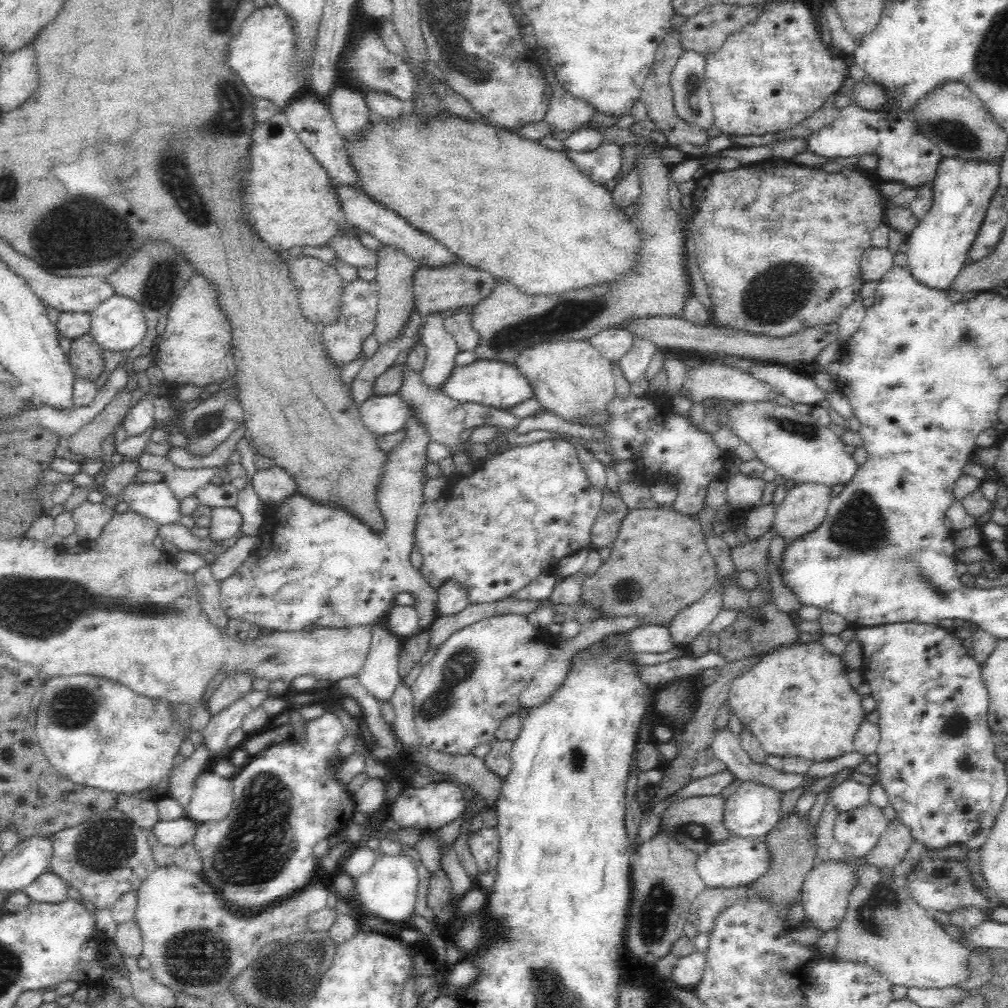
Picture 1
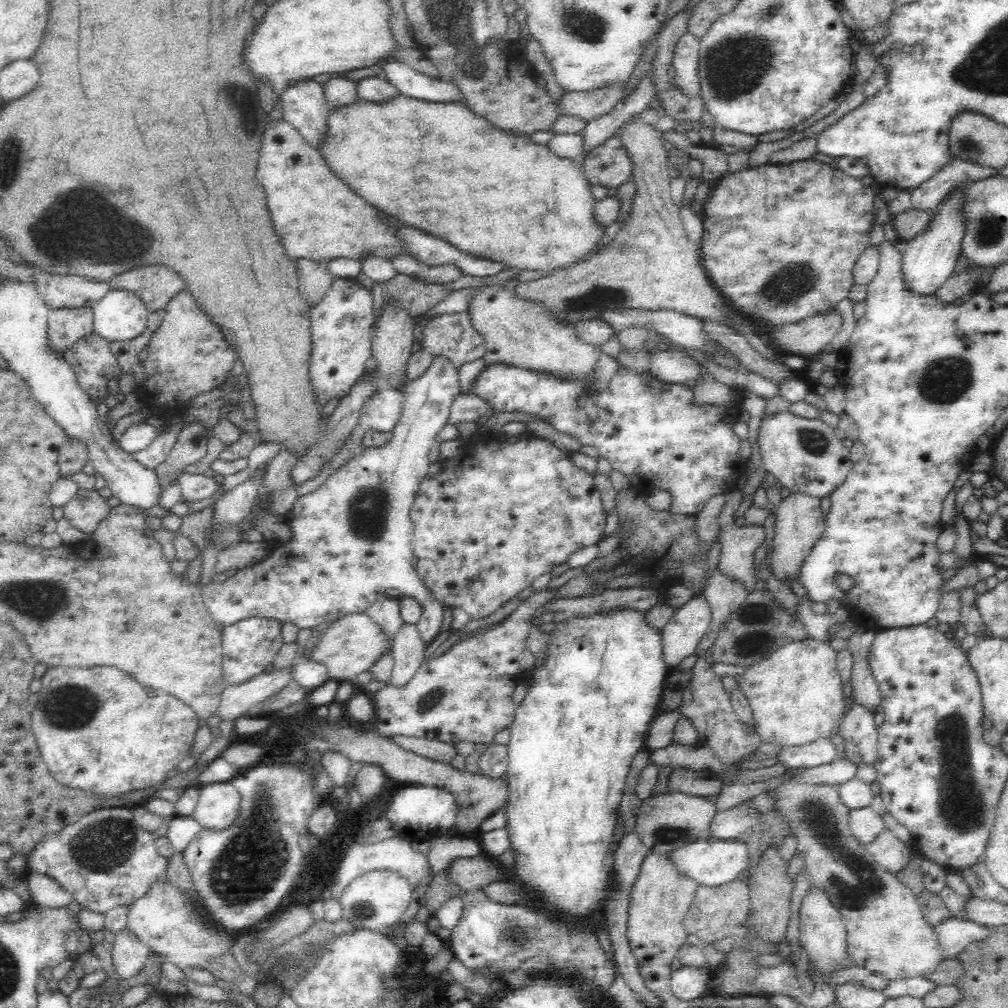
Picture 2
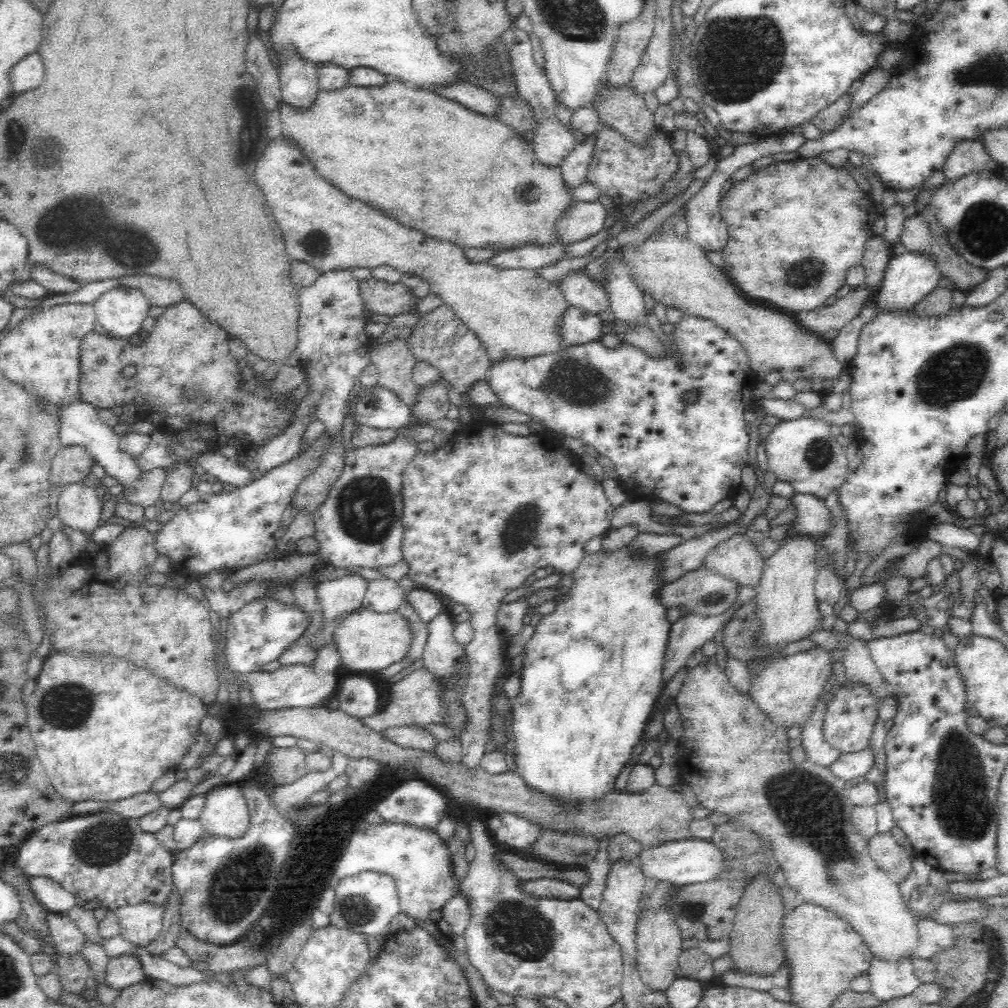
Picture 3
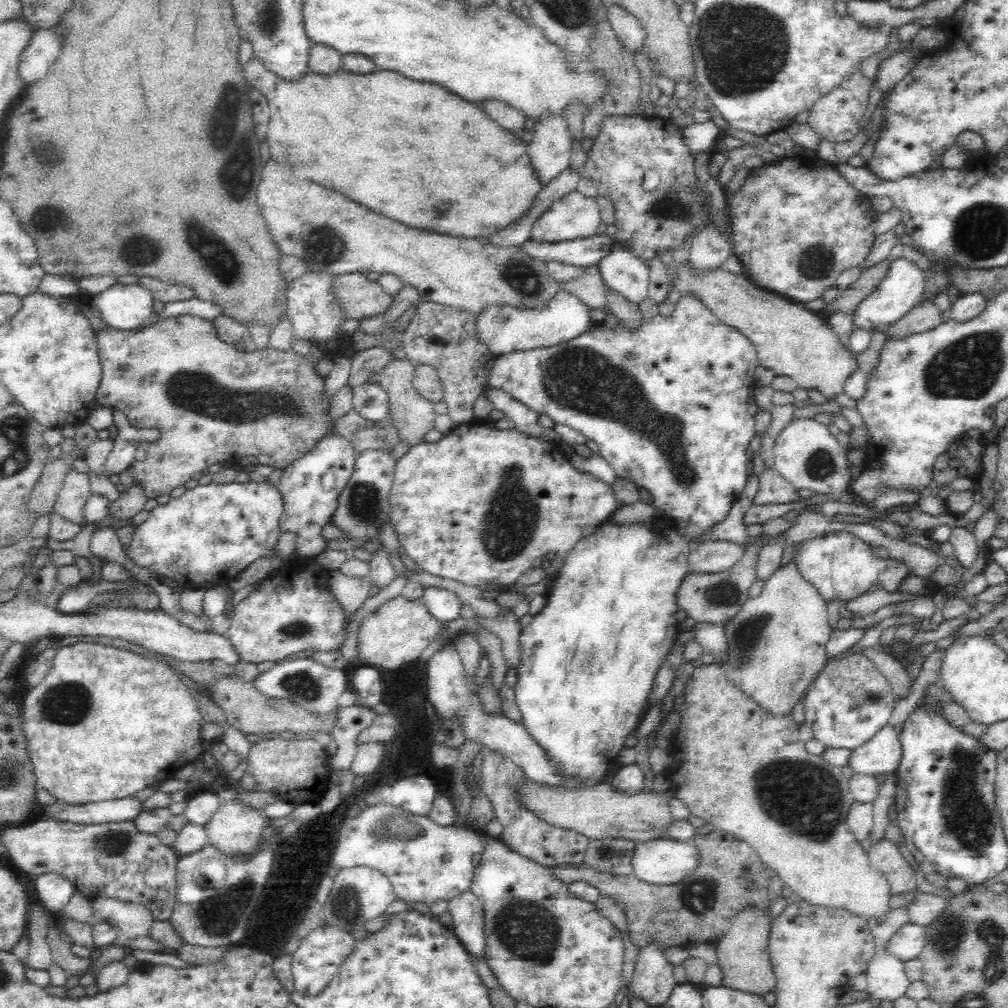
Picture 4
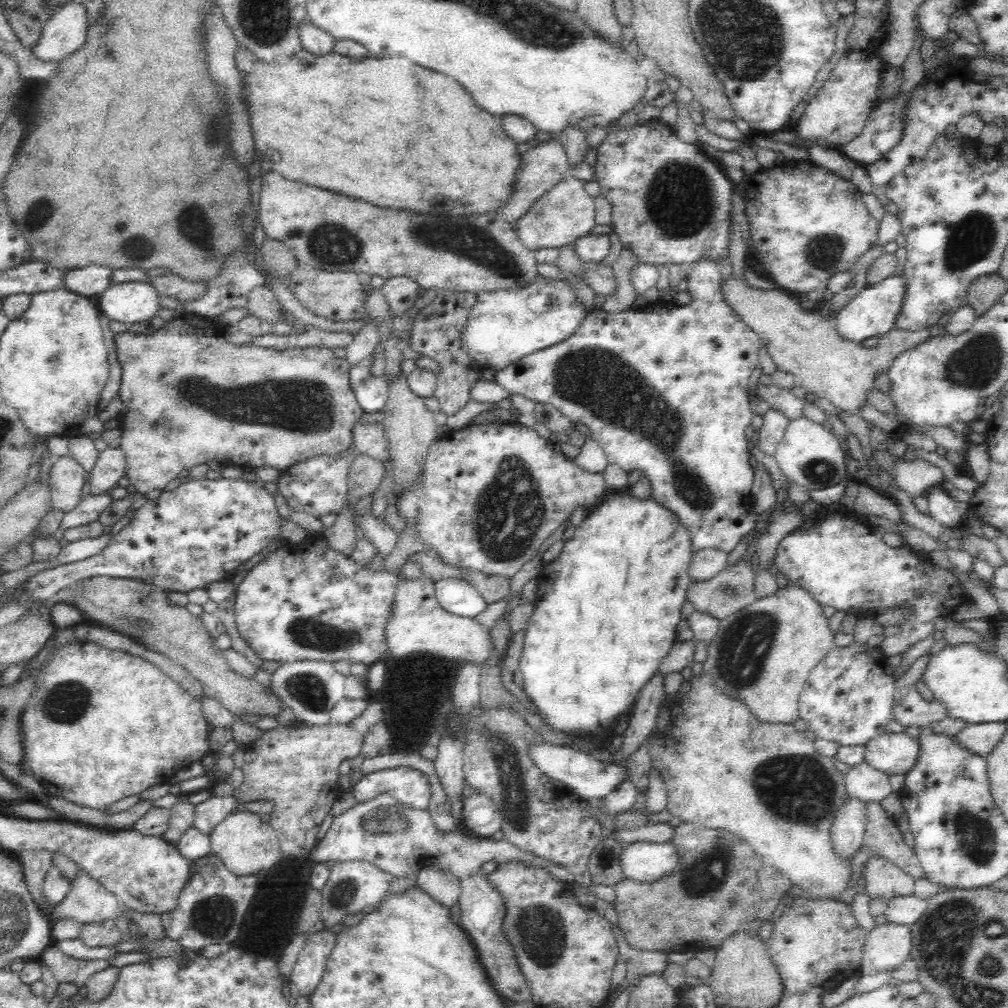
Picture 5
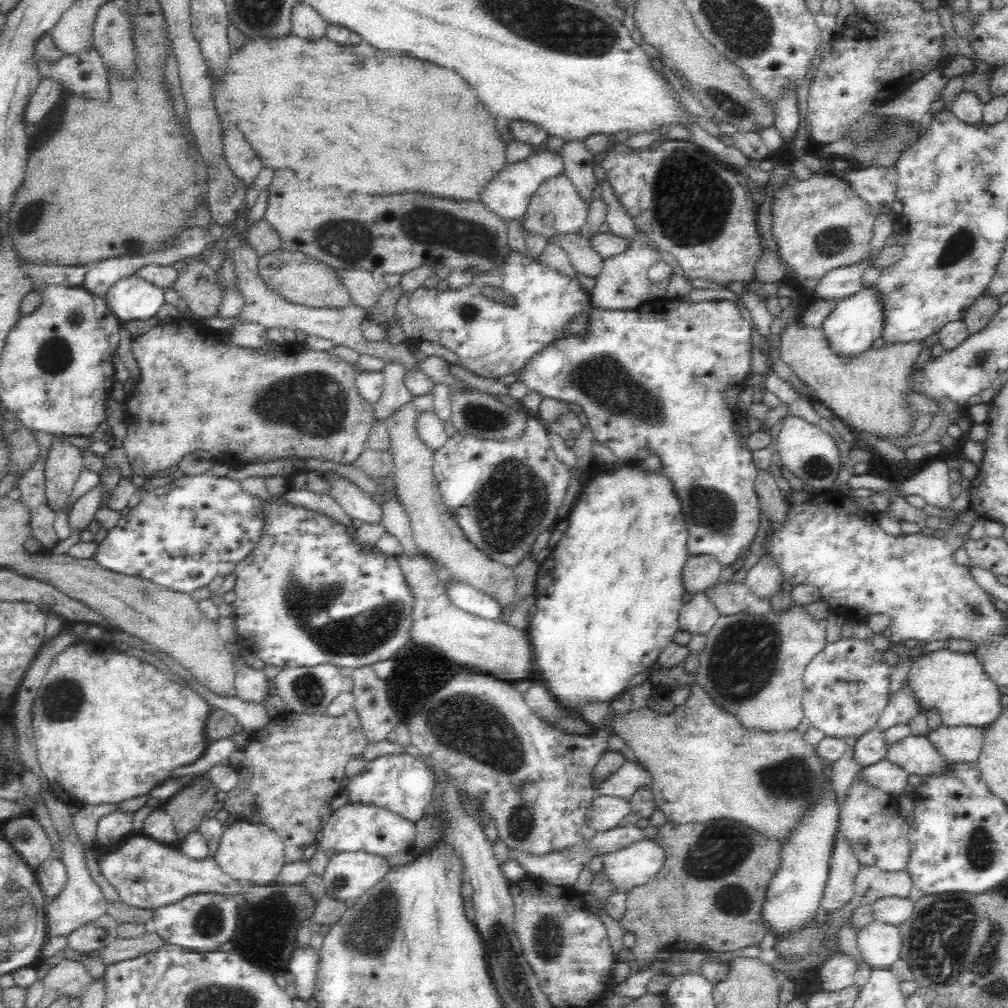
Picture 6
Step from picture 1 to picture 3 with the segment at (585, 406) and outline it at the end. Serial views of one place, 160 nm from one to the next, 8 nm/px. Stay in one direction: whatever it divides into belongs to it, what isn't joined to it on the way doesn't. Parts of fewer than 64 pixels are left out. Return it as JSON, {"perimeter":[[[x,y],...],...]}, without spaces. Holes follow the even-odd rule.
{"perimeter":[[[278,136],[272,140],[270,139],[265,146],[262,156],[258,159],[258,164],[255,165],[255,182],[258,183],[258,187],[262,189],[267,205],[271,208],[273,217],[282,231],[286,250],[292,262],[301,261],[310,264],[313,268],[318,269],[322,273],[330,270],[350,269],[351,267],[372,269],[377,268],[378,266],[390,265],[402,273],[409,272],[410,274],[425,278],[430,283],[431,293],[440,296],[442,304],[446,304],[450,306],[450,308],[453,308],[454,312],[462,319],[462,322],[476,335],[476,337],[478,337],[478,339],[480,339],[480,341],[482,341],[482,346],[486,349],[488,357],[490,357],[490,366],[499,360],[513,359],[516,357],[520,359],[529,359],[540,355],[560,352],[566,347],[569,347],[568,344],[563,343],[563,338],[559,331],[561,327],[561,318],[564,316],[569,304],[560,288],[556,287],[555,283],[543,280],[536,274],[536,269],[498,269],[494,266],[489,266],[486,261],[478,264],[467,262],[462,247],[448,241],[432,238],[422,231],[407,227],[401,222],[398,222],[395,218],[382,214],[379,210],[372,208],[361,200],[356,200],[347,194],[342,194],[342,190],[334,188],[332,184],[328,184],[326,180],[322,180],[322,176],[314,176],[314,174],[317,174],[317,172],[315,172],[311,160],[307,159],[303,150],[299,148],[293,140],[285,138],[285,136]]]}

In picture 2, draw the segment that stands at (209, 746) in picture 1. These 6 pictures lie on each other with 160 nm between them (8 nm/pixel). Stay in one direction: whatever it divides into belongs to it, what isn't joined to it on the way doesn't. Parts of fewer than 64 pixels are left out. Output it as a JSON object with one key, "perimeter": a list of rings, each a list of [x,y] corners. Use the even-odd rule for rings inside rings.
{"perimeter":[[[290,667],[282,670],[274,668],[270,673],[260,673],[242,684],[226,687],[216,715],[220,722],[235,722],[238,718],[247,716],[252,706],[282,692],[291,682]]]}

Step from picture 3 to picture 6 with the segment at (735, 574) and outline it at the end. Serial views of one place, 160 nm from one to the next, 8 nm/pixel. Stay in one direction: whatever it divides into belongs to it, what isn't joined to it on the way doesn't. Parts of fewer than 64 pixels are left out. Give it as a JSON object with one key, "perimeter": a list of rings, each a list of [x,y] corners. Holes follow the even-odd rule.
{"perimeter":[[[710,554],[690,555],[682,569],[684,588],[691,593],[702,593],[719,582],[722,564]]]}

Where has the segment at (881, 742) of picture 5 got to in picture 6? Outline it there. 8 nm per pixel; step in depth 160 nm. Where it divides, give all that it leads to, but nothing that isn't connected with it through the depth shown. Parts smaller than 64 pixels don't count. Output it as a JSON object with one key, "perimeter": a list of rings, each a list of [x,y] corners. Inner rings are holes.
{"perimeter":[[[911,733],[899,742],[888,745],[886,755],[882,759],[902,767],[908,774],[918,776],[928,776],[948,770],[947,758],[936,751],[926,735]]]}

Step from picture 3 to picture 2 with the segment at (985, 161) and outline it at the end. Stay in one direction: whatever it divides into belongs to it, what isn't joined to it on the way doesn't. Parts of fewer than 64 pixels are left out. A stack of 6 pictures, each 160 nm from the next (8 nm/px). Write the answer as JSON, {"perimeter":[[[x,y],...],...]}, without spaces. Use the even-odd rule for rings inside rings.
{"perimeter":[[[952,158],[940,172],[920,186],[909,190],[911,206],[916,210],[933,212],[950,192],[962,184],[973,183],[988,177],[996,177],[1000,169],[968,163],[960,158]]]}

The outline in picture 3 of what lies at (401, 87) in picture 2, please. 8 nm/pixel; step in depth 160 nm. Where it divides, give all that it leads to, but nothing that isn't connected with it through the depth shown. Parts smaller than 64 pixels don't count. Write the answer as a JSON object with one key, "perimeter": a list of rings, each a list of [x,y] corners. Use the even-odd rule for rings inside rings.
{"perimeter":[[[452,82],[452,84],[446,84],[446,86],[430,86],[426,89],[434,91],[436,95],[446,97],[446,99],[458,101],[462,106],[486,117],[494,118],[498,108],[500,108],[498,97],[490,91],[470,83]]]}

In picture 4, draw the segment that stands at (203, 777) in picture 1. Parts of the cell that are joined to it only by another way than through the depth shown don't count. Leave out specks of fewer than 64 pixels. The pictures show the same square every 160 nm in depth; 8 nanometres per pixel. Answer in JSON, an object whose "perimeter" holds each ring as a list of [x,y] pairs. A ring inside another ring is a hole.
{"perimeter":[[[223,795],[220,806],[210,814],[210,818],[203,824],[208,843],[213,844],[228,856],[242,856],[254,854],[262,844],[262,834],[269,827],[268,818],[263,811],[252,808],[240,802],[234,795]]]}

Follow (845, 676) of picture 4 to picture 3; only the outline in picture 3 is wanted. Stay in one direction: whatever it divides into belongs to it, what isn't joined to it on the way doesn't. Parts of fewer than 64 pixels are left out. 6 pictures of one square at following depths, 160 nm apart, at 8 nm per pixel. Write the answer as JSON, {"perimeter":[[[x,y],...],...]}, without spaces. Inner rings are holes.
{"perimeter":[[[849,682],[848,686],[838,686],[837,693],[827,706],[827,711],[824,715],[824,740],[832,747],[840,750],[841,754],[852,754],[852,752],[865,750],[869,746],[872,726],[876,722],[880,705],[876,695],[872,695],[868,691],[868,687],[862,685],[862,683],[856,685],[856,683]]]}

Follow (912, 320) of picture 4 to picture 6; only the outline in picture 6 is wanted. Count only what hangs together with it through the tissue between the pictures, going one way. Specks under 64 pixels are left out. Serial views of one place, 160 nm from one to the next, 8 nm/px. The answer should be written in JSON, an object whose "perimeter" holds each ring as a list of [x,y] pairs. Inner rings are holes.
{"perimeter":[[[797,318],[780,329],[779,356],[804,384],[812,386],[813,399],[826,405],[835,416],[851,427],[855,434],[868,432],[890,438],[905,436],[915,420],[908,415],[904,394],[910,392],[910,372],[914,368],[923,342],[886,342],[884,346],[869,347],[856,356],[840,356],[829,345],[820,326],[804,326]]]}

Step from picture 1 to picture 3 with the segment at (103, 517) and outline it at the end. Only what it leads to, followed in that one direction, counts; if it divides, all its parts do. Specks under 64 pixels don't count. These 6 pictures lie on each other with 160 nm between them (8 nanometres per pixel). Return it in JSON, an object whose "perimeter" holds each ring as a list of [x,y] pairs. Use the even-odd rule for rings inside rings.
{"perimeter":[[[73,483],[64,490],[58,500],[58,516],[61,525],[80,530],[91,537],[94,530],[102,526],[103,503],[96,493],[95,485],[84,486]]]}

